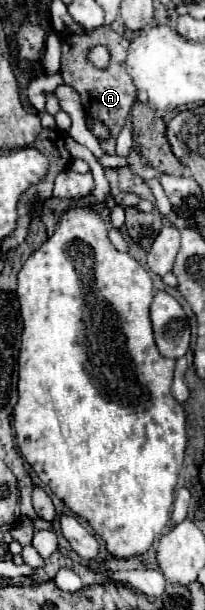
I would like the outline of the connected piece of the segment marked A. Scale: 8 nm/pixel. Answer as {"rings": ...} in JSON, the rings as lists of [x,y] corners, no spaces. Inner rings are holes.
{"rings":[[[109,26],[95,28],[95,30],[89,30],[85,34],[61,32],[57,36],[61,42],[61,76],[63,76],[63,82],[73,86],[77,90],[77,94],[81,96],[83,108],[87,112],[87,122],[103,120],[103,124],[107,124],[107,130],[111,132],[111,136],[107,140],[101,140],[99,144],[105,150],[105,154],[113,156],[117,134],[125,126],[131,106],[137,102],[137,88],[125,72],[125,58],[127,58],[127,50],[129,50],[129,40],[125,36],[119,36],[117,32],[113,32]],[[97,44],[105,44],[111,50],[111,64],[107,70],[97,70],[87,60],[87,50],[91,46],[97,46]]]}

